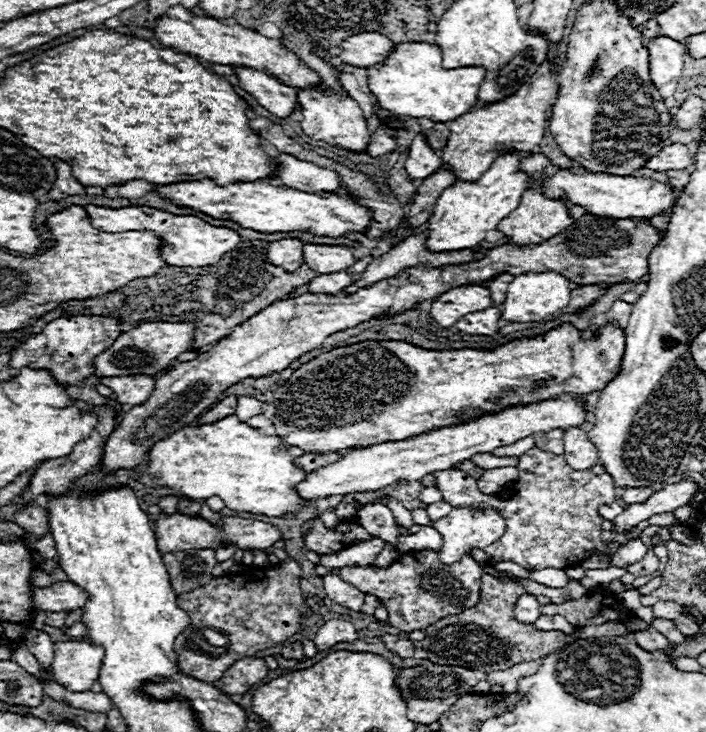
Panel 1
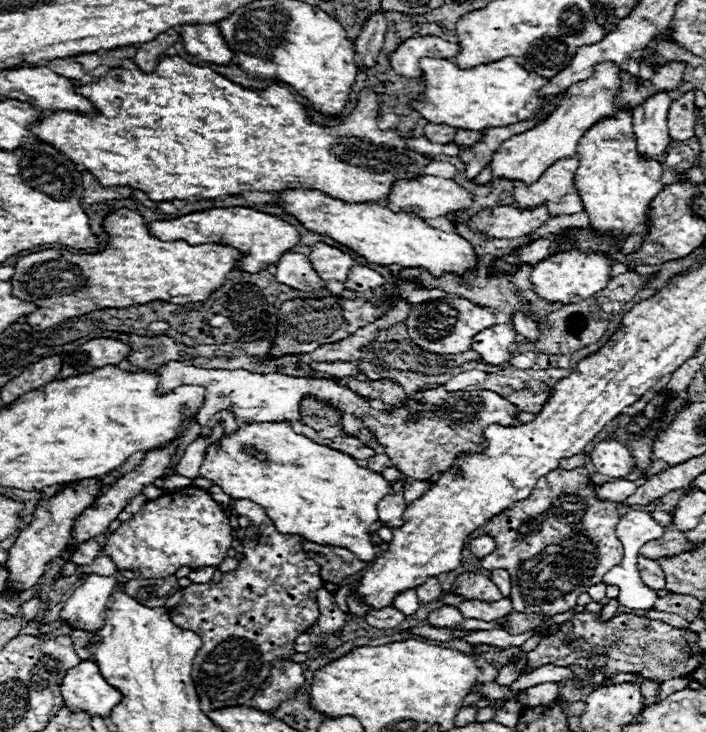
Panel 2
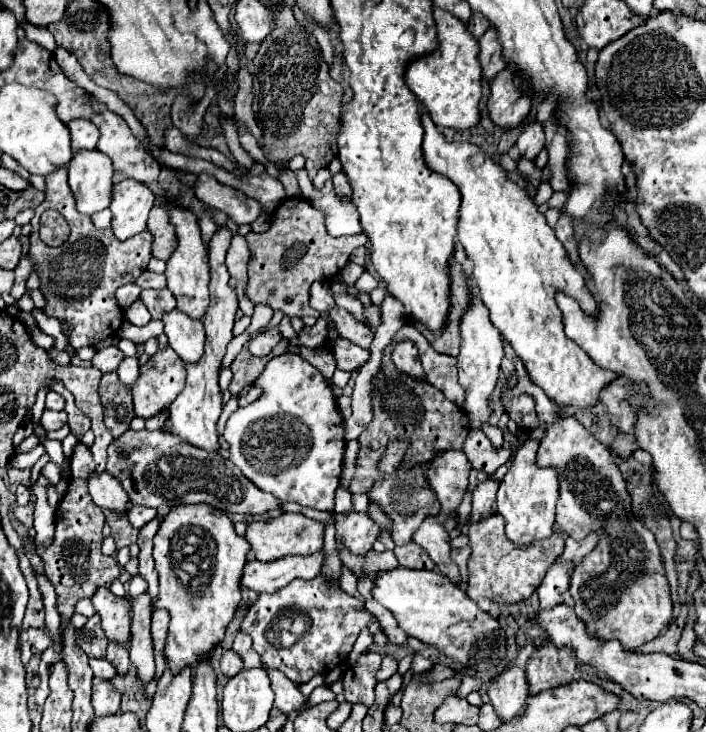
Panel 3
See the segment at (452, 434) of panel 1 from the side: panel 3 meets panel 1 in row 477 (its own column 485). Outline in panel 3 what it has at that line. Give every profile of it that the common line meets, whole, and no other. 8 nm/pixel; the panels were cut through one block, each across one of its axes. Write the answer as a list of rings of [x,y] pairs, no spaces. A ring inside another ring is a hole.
[[[472,298],[470,312],[464,314],[462,318],[462,344],[460,344],[460,354],[458,354],[458,380],[460,386],[466,390],[466,400],[464,400],[464,410],[470,420],[472,430],[480,430],[482,424],[486,424],[492,416],[492,408],[488,406],[488,400],[496,388],[498,372],[500,372],[500,362],[504,358],[502,350],[502,340],[498,328],[494,328],[486,306],[480,302],[480,298]]]

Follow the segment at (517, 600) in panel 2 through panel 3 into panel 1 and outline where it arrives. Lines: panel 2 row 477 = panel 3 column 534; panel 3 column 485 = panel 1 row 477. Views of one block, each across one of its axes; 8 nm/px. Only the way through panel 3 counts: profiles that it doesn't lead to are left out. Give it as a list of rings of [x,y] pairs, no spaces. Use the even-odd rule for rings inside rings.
[[[532,448],[520,456],[518,478],[504,492],[504,500],[488,500],[476,486],[476,480],[458,468],[440,470],[434,474],[436,488],[442,500],[458,506],[490,506],[506,518],[506,532],[494,544],[486,546],[488,564],[512,560],[522,568],[568,568],[582,560],[598,554],[606,548],[600,540],[600,524],[604,522],[598,514],[598,506],[614,502],[614,482],[608,474],[592,474],[590,470],[572,470],[562,456]]]

